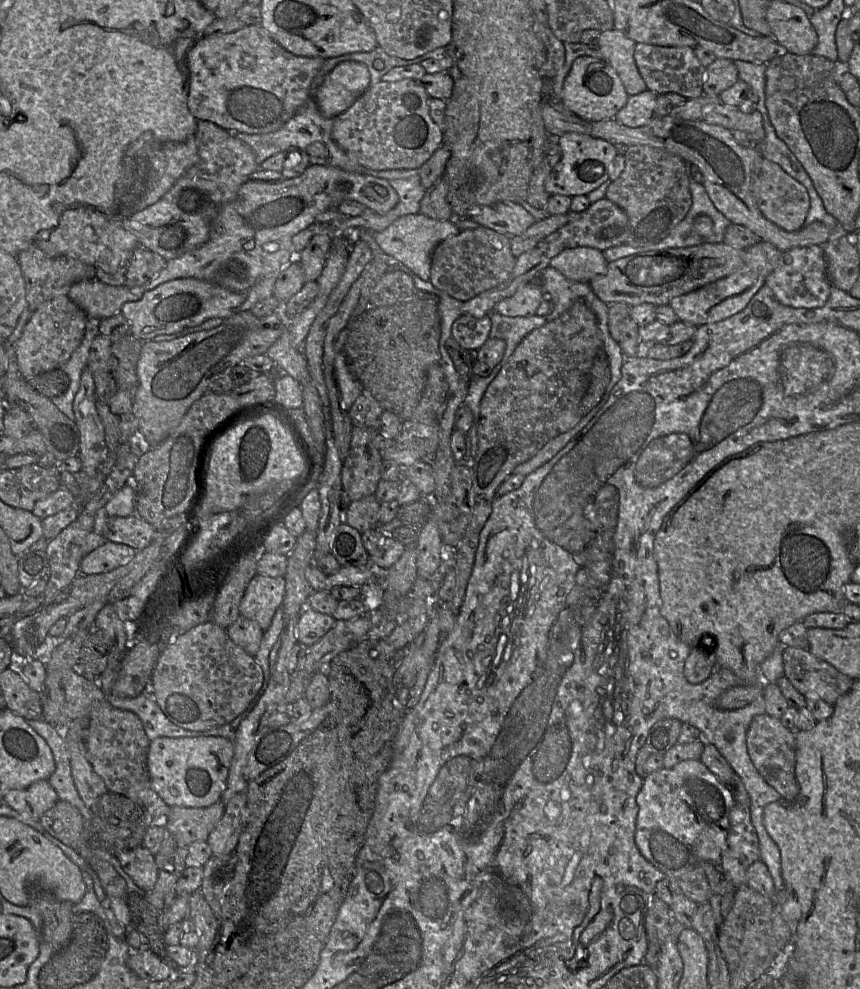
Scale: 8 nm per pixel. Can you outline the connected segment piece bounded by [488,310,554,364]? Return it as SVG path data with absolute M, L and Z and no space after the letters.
M496 310L490 312L488 316L492 320L492 328L489 334L490 338L498 338L506 342L505 358L500 364L505 364L519 343L529 333L554 320L553 318L539 319L538 315L509 317L501 315Z

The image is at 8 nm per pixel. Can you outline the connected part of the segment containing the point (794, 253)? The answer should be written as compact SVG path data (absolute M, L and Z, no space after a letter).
M808 245L784 251L777 267L767 276L768 286L775 298L783 305L793 308L820 308L830 295L831 283L827 275L823 247Z

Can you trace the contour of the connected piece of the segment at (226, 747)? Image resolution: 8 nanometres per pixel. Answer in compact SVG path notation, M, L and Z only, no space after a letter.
M224 737L155 738L150 741L147 758L152 787L169 807L208 807L221 800L233 756L233 742Z

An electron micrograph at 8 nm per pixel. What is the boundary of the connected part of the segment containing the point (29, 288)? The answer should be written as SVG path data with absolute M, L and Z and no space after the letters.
M32 247L20 252L16 256L16 260L21 268L25 285L26 285L26 302L27 307L22 312L17 326L13 333L4 342L7 356L6 375L11 379L20 379L14 344L21 336L23 329L28 322L31 314L44 302L58 296L67 296L71 286L81 280L94 279L95 268L76 258L69 256L50 257L38 248Z

